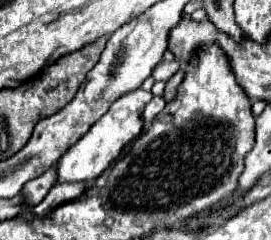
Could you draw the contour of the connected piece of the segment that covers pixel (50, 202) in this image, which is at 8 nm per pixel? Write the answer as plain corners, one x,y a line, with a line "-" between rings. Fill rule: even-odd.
81,183
81,185
53,185
51,191
47,193
47,197
33,211
39,217
43,217
45,213
57,209
61,203
67,203
67,201
77,199
85,189
87,189
87,183

